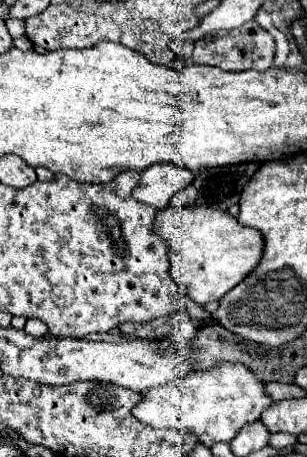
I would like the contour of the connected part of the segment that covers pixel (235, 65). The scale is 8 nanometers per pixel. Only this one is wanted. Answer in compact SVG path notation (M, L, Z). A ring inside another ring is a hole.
M252 19L252 21L244 23L242 27L236 27L230 31L206 33L200 41L196 41L192 59L198 65L214 65L214 67L220 67L224 71L246 71L246 69L266 71L272 67L274 51L276 51L274 37Z

